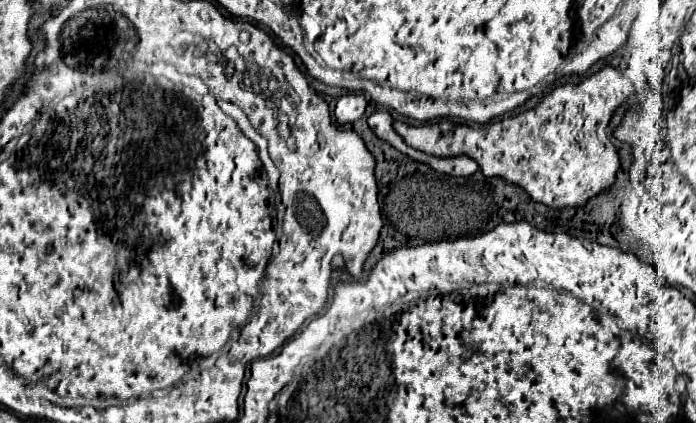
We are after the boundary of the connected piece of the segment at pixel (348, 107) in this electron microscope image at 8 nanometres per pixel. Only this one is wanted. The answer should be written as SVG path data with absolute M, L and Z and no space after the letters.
M346 94L338 100L334 116L338 124L350 124L356 122L366 110L366 98L360 94Z

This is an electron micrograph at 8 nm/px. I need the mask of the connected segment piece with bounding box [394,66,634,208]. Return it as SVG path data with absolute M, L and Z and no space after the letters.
M608 66L580 84L562 84L554 88L536 108L488 126L472 128L440 120L426 126L394 122L394 130L408 146L432 156L468 154L478 162L484 176L502 176L524 188L532 200L550 208L582 206L588 198L600 194L614 182L620 158L606 138L606 126L614 110L632 92L632 82L622 72Z

